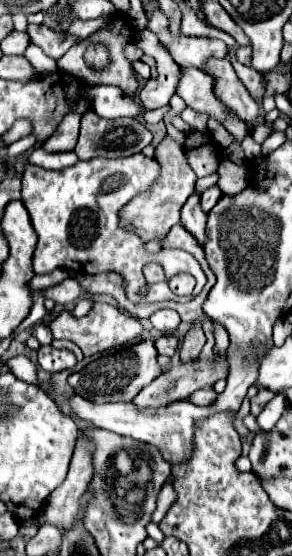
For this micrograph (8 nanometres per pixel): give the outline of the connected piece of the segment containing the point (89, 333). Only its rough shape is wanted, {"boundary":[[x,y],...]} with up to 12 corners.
{"boundary":[[94,303],[50,323],[54,339],[70,339],[86,357],[130,345],[142,325],[114,305]]}

